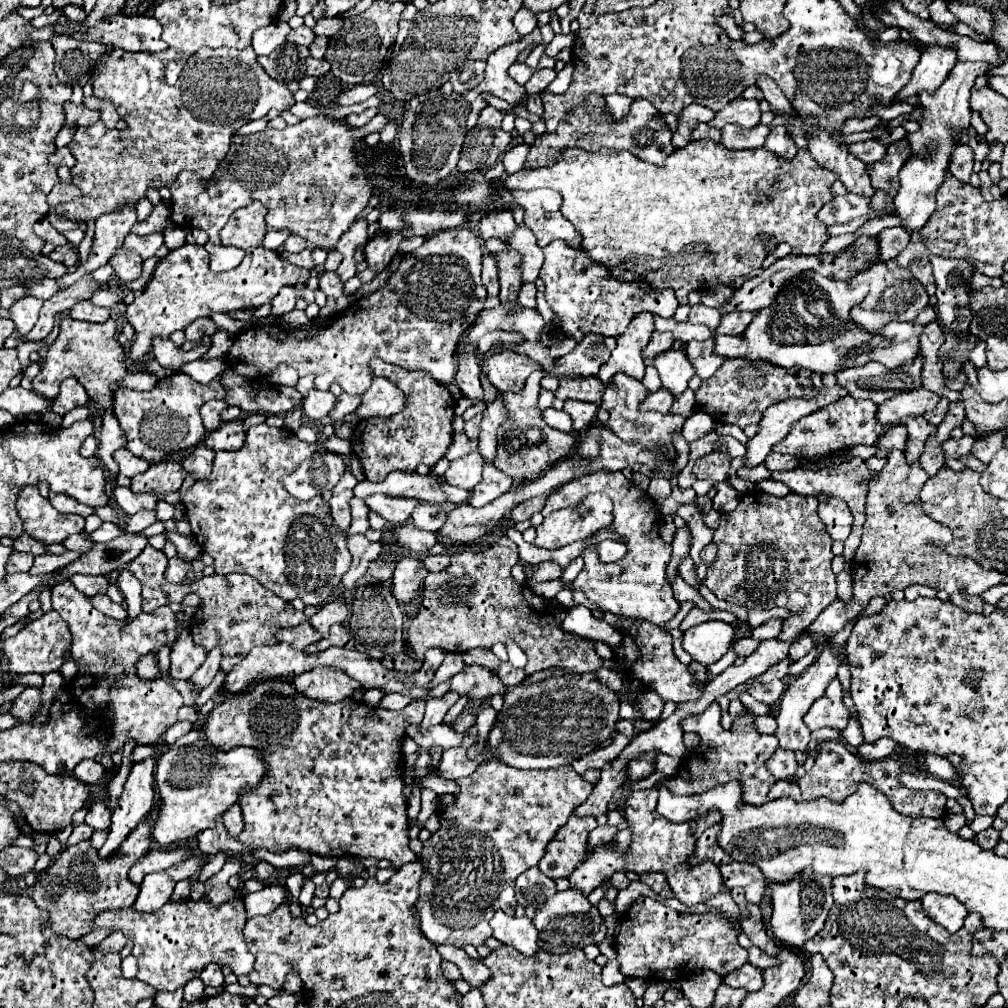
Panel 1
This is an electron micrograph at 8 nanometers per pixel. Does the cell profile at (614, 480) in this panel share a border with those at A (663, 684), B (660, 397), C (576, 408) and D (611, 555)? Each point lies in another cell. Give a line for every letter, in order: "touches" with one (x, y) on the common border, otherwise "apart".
A: touches (648, 621)
B: apart
C: apart
D: touches (611, 562)

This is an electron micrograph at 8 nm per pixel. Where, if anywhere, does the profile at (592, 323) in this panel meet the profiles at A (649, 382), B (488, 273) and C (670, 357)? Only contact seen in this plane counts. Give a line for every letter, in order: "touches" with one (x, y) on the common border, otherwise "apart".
A: apart
B: apart
C: apart

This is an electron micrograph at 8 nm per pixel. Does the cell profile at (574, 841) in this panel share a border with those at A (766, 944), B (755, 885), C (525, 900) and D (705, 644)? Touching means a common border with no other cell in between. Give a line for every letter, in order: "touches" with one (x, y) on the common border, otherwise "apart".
A: apart
B: apart
C: touches (544, 873)
D: apart

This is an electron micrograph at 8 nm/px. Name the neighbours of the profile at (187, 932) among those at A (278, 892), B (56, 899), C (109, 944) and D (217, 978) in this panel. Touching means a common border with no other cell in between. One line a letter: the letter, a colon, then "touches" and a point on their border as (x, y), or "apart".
A: touches (244, 908)
B: touches (107, 910)
C: touches (121, 933)
D: touches (207, 964)

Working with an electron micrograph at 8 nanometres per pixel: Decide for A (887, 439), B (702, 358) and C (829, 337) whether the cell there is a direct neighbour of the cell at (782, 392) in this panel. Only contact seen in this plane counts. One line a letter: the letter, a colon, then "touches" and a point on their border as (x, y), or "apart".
A: apart
B: touches (715, 371)
C: touches (775, 364)

